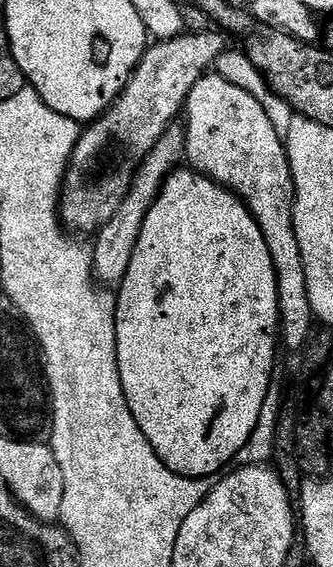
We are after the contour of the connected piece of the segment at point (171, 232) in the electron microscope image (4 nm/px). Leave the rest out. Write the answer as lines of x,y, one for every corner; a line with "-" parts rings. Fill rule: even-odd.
194,170
183,171
172,172
164,182
157,202
153,202
149,214
145,214
145,226
141,226
141,238
137,238
133,262
129,262
129,270
117,288
117,370
121,374
121,390
125,390
125,402
129,402
129,410
137,426
141,426
141,434
149,438
149,446
153,446
161,462
165,462
165,466
178,476
211,478
216,475
214,472
222,473
228,467
226,464
238,457
239,451
245,442
251,440
253,430
259,424
259,415
274,370
277,341
280,339
277,270
273,266
273,254
269,254
269,246
265,244
265,234
261,234
261,226
257,226
247,205
235,193
210,180
208,176
202,176

